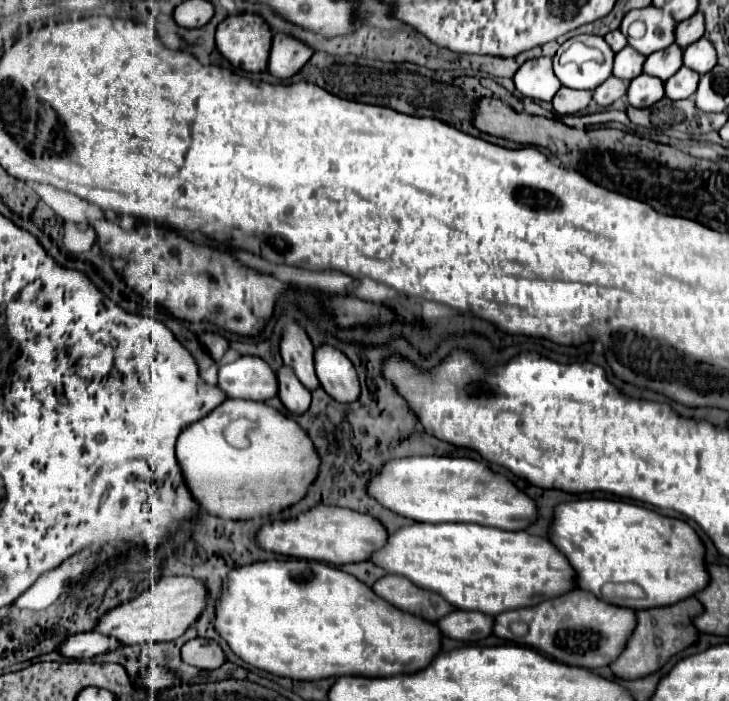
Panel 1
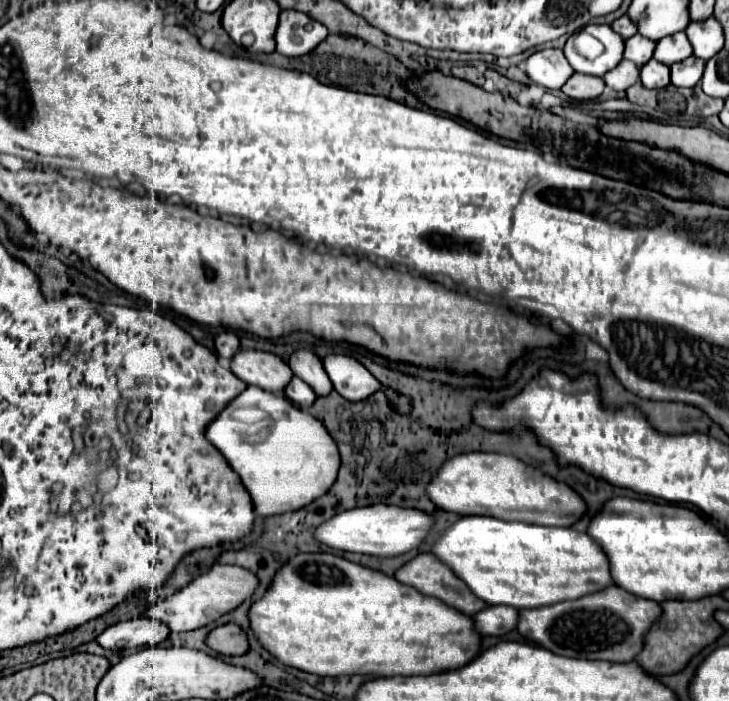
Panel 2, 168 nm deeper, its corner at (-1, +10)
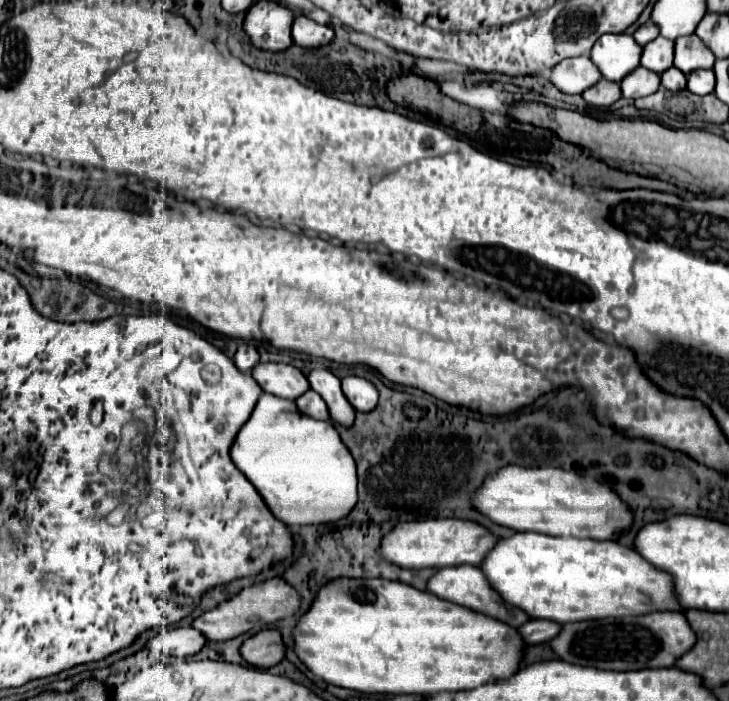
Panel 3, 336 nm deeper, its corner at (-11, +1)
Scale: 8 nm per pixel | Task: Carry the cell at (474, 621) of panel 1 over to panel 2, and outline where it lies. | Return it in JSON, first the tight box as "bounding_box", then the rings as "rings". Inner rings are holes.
{"bounding_box":[474,606,518,636],"rings":[[[490,606],[474,616],[474,624],[484,636],[502,636],[516,628],[518,610],[512,606]]]}

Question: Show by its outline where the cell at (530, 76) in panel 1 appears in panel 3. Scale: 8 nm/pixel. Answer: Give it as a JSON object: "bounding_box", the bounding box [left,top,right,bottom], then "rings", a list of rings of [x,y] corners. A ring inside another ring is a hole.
{"bounding_box":[550,57,600,95],"rings":[[[572,57],[564,59],[556,67],[552,67],[550,83],[560,89],[566,95],[582,93],[586,87],[592,87],[600,79],[600,71],[596,71],[596,65],[590,63],[588,57]]]}

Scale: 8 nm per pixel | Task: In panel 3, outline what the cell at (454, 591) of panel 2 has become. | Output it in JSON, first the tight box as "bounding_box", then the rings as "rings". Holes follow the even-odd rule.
{"bounding_box":[428,565,530,627],"rings":[[[456,565],[456,567],[442,567],[438,569],[430,579],[428,579],[428,591],[440,599],[452,601],[456,605],[468,607],[472,611],[478,611],[482,615],[494,617],[498,621],[504,621],[510,627],[518,627],[522,623],[526,623],[530,617],[524,615],[524,611],[516,611],[514,607],[508,607],[506,603],[500,603],[500,599],[496,599],[496,595],[492,595],[492,591],[488,591],[488,583],[484,583],[484,575],[480,575],[480,571],[476,571],[474,565]]]}

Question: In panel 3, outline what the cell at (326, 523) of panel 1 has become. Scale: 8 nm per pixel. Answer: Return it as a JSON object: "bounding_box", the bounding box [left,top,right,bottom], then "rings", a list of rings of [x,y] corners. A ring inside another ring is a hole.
{"bounding_box":[378,519,496,569],"rings":[[[424,519],[424,521],[408,521],[396,523],[380,541],[378,555],[388,563],[406,569],[422,569],[422,567],[452,567],[452,565],[476,565],[484,559],[484,551],[496,543],[496,537],[478,523],[462,521],[462,519]]]}

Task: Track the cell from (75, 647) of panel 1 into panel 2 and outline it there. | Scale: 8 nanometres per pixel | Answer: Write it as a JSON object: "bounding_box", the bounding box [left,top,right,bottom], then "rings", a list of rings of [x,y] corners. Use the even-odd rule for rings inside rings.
{"bounding_box":[96,618,170,650],"rings":[[[136,618],[106,628],[96,642],[108,650],[136,650],[142,646],[158,646],[168,634],[170,628],[156,622],[156,618]]]}

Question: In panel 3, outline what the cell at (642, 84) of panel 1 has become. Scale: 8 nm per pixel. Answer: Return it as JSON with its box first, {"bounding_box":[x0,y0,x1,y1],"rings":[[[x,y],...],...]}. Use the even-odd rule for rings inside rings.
{"bounding_box":[660,67,686,91],"rings":[[[670,67],[668,71],[664,71],[660,75],[660,81],[662,81],[662,87],[666,87],[668,91],[680,91],[686,87],[686,75],[680,73],[676,67]]]}

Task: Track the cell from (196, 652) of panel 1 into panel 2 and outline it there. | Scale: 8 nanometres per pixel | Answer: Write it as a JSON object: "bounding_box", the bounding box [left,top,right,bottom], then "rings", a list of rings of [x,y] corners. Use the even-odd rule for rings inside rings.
{"bounding_box":[208,624,248,656],"rings":[[[224,624],[208,634],[208,646],[224,656],[242,656],[248,652],[248,636],[238,624]]]}

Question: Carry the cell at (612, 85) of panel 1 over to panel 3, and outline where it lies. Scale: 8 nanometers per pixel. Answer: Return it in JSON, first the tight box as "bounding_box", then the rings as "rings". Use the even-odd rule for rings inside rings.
{"bounding_box":[620,67,660,99],"rings":[[[636,67],[630,75],[626,75],[620,83],[622,87],[622,97],[626,99],[638,99],[652,95],[660,87],[660,75],[654,71],[648,71],[644,67]]]}

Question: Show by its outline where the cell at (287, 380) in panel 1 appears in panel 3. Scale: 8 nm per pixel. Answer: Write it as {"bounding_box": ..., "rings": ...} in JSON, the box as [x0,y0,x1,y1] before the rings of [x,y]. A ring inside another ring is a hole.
{"bounding_box":[296,389,330,421],"rings":[[[312,389],[306,391],[302,397],[298,397],[298,399],[296,399],[296,405],[298,405],[298,409],[300,409],[304,415],[308,415],[308,417],[312,417],[312,419],[330,421],[328,407],[326,407],[324,399],[322,399],[316,391],[312,391]]]}

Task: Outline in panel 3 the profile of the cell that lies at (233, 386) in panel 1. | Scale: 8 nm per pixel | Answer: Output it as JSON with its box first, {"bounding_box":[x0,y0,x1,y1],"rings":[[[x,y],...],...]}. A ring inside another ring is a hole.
{"bounding_box":[252,363,310,399],"rings":[[[258,363],[252,369],[252,377],[262,391],[282,399],[298,399],[310,389],[310,383],[300,369],[284,363]]]}

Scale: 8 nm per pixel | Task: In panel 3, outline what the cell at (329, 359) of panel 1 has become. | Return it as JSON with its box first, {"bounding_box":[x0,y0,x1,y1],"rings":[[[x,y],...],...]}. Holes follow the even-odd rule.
{"bounding_box":[342,375,378,411],"rings":[[[356,375],[344,377],[342,391],[356,411],[372,411],[378,403],[378,389],[364,377]]]}

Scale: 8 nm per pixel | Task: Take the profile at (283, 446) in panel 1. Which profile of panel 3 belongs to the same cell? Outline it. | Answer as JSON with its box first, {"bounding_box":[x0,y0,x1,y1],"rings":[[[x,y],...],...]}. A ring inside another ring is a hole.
{"bounding_box":[232,393,356,527],"rings":[[[262,393],[250,419],[232,443],[232,461],[262,495],[274,517],[288,527],[330,523],[348,515],[356,505],[356,465],[348,447],[340,441],[332,423],[300,415],[294,401]]]}

